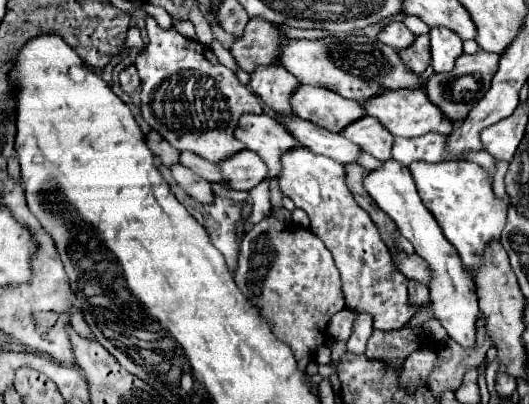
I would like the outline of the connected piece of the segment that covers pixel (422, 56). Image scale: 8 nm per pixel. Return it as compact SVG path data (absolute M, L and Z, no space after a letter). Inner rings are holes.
M417 35L413 45L409 45L409 49L399 51L401 61L405 61L407 69L413 69L413 73L423 73L425 67L431 61L431 53L429 53L429 35Z

